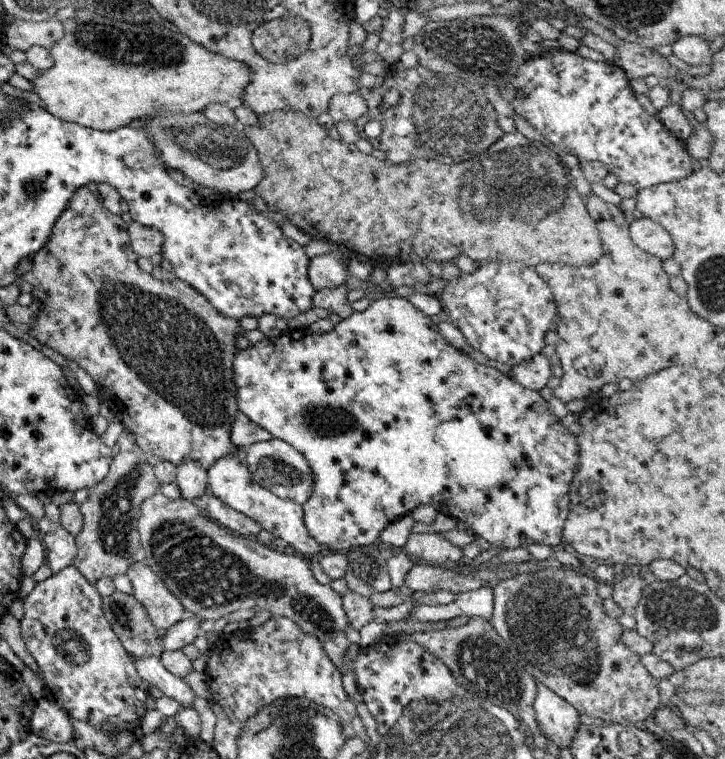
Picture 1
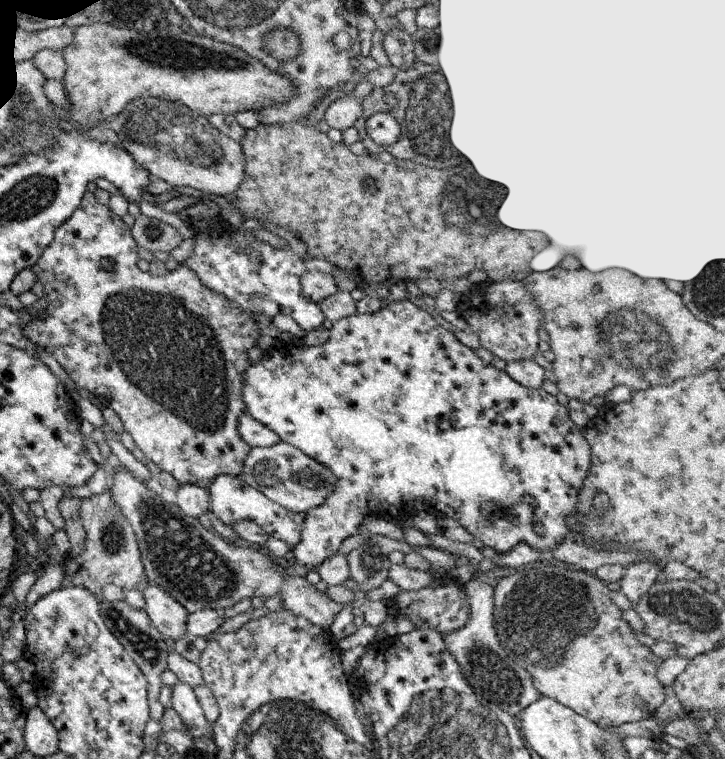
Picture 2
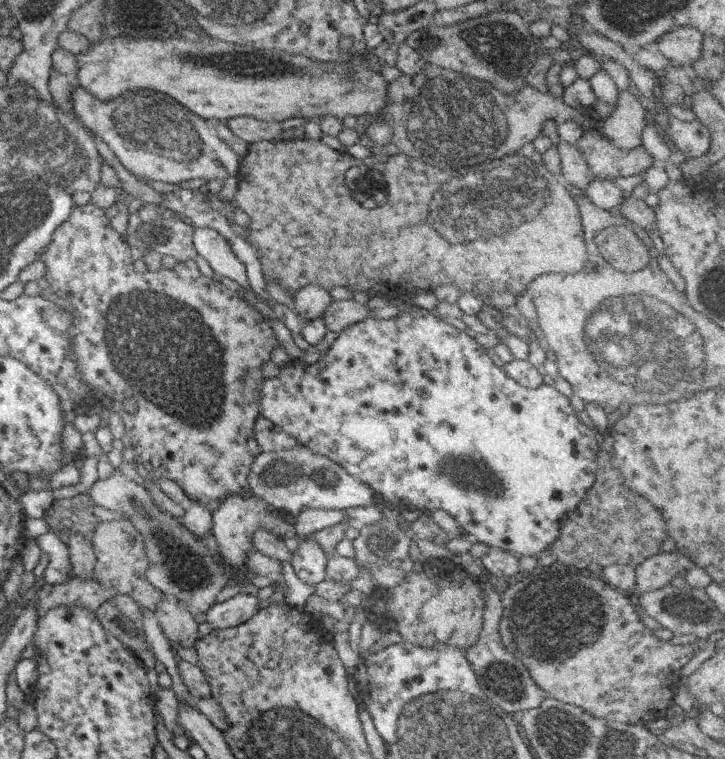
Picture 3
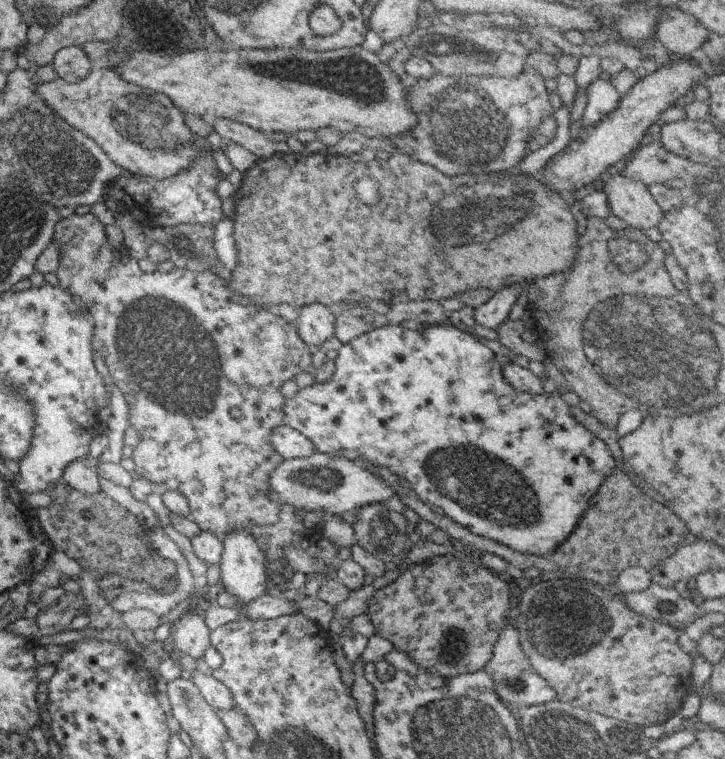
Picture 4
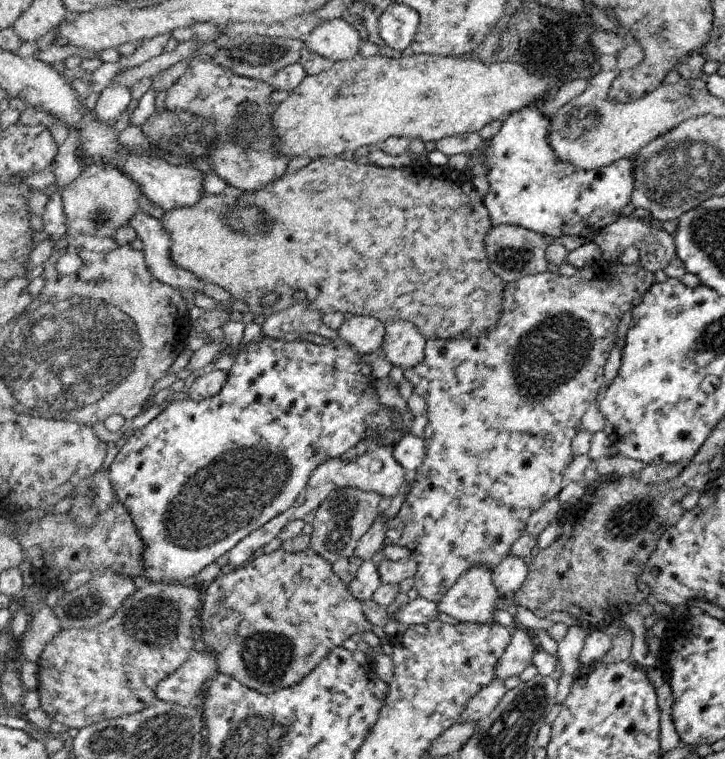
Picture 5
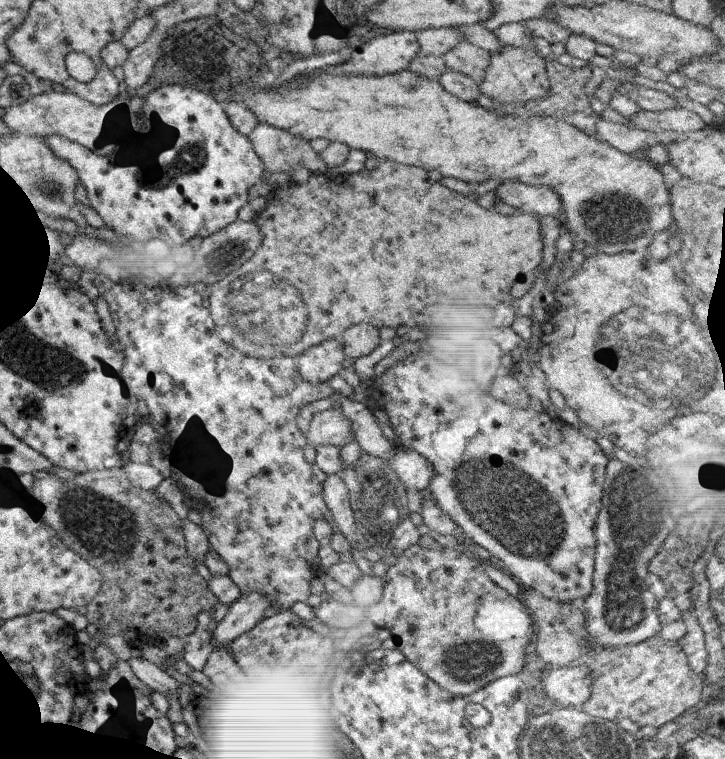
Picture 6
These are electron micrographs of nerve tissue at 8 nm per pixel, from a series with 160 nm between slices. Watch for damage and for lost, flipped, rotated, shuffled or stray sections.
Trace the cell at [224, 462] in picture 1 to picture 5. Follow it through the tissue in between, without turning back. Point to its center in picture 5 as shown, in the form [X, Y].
[472, 599]

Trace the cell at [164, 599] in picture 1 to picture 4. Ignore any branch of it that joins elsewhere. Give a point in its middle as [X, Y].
[190, 633]

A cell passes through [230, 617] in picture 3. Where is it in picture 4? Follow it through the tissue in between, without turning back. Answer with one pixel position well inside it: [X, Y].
[265, 608]

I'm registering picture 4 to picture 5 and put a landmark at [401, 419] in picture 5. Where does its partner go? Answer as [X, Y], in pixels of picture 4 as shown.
[323, 419]

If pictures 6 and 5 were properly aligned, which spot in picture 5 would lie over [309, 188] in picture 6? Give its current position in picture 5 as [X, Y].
[415, 188]

